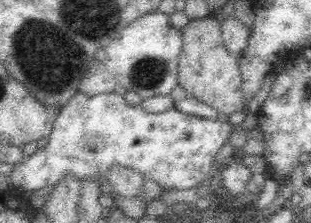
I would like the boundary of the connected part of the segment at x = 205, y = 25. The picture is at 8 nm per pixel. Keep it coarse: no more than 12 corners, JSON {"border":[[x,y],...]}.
{"border":[[214,16],[181,32],[177,84],[218,112],[246,102]]}

